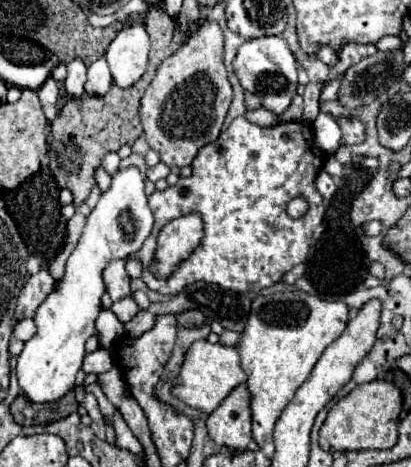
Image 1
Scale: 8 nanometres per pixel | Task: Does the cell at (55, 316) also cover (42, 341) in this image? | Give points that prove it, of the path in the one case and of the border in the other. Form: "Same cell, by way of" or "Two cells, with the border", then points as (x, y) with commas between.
Same cell, by way of (56, 330)

